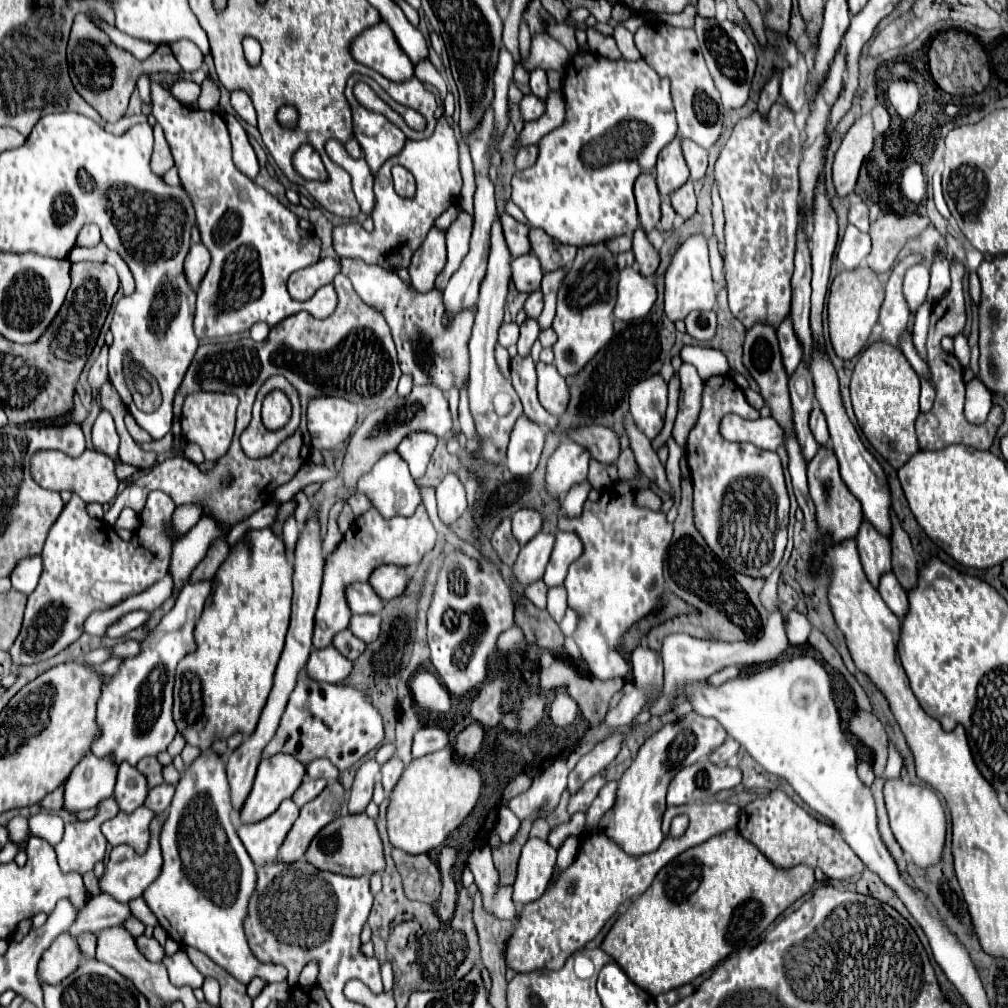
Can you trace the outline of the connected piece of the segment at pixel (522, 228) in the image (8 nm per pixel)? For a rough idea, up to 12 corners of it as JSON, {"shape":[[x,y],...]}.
{"shape":[[501,214],[505,240],[513,258],[531,252],[527,224]]}

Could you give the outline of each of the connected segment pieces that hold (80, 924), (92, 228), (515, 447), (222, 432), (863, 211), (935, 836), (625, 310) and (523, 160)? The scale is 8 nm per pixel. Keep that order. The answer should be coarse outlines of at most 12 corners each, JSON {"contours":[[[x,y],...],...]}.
{"contours":[[[93,896],[69,934],[123,926],[129,904]],[[95,224],[81,228],[75,246],[95,246],[101,242]],[[517,420],[505,458],[513,476],[527,478],[541,458],[545,434]],[[219,392],[187,396],[185,442],[205,460],[225,456],[239,398]],[[865,202],[849,208],[849,222],[861,232],[869,230],[869,208]],[[885,782],[891,830],[921,870],[939,864],[947,818],[931,788]],[[621,270],[617,320],[639,320],[657,300],[655,284]],[[537,144],[519,148],[517,170],[531,168],[539,154]]]}

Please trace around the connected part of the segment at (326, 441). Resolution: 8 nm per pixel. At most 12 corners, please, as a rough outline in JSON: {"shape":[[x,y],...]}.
{"shape":[[313,398],[307,408],[311,444],[335,450],[357,422],[343,398]]}

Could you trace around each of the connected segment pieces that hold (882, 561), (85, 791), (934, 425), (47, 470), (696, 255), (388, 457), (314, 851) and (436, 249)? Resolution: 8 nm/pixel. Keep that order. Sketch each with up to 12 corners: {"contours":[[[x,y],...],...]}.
{"contours":[[[863,518],[855,540],[863,570],[877,586],[891,570],[889,538]],[[87,754],[63,790],[63,808],[95,808],[115,788],[111,758]],[[927,356],[935,404],[917,418],[919,450],[973,446],[963,368]],[[95,450],[31,458],[33,480],[83,502],[113,502],[115,462]],[[691,236],[665,274],[665,314],[685,320],[717,300],[707,242]],[[397,450],[359,478],[385,516],[411,516],[419,488]],[[347,814],[313,838],[313,866],[367,876],[385,868],[375,820]],[[433,226],[411,258],[417,292],[429,292],[445,268],[447,230]]]}

